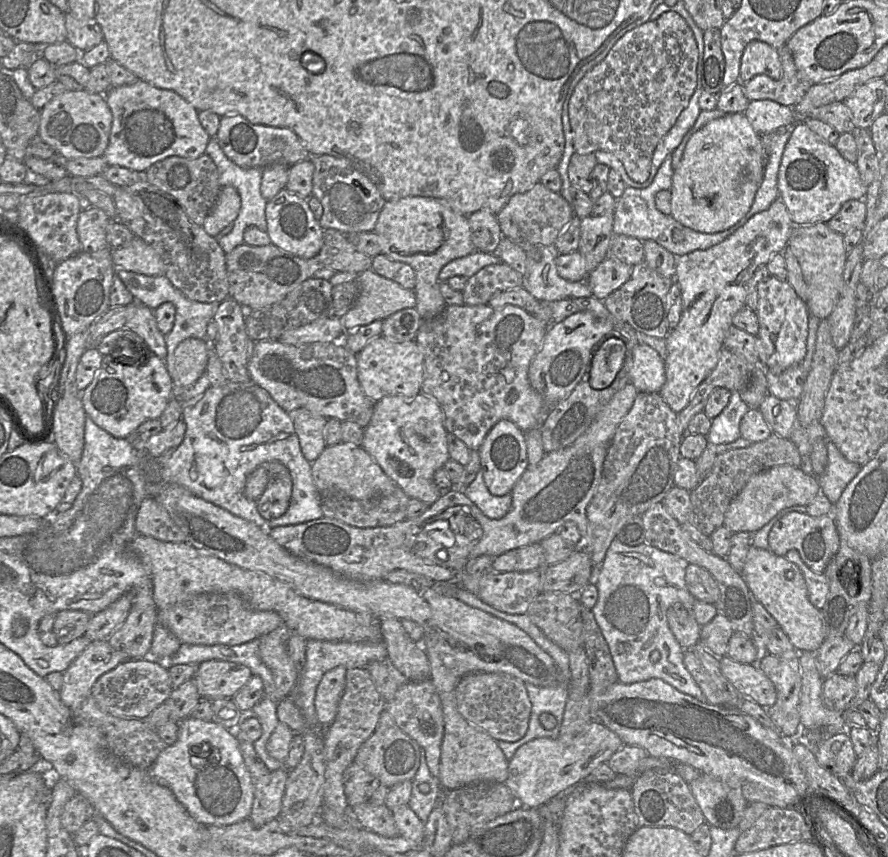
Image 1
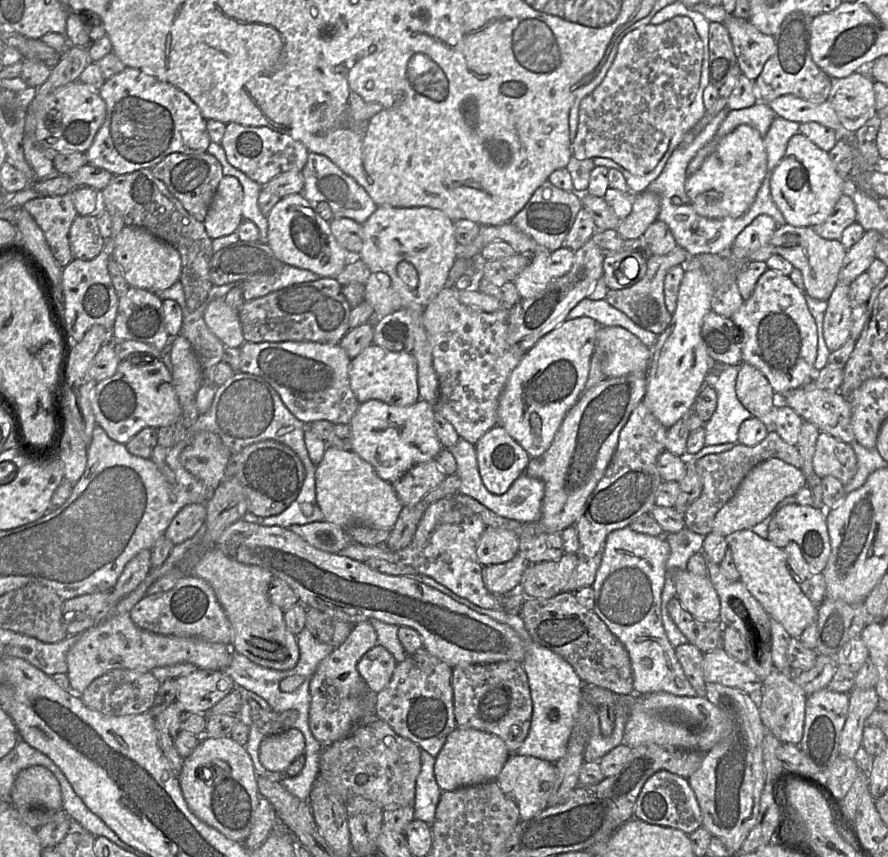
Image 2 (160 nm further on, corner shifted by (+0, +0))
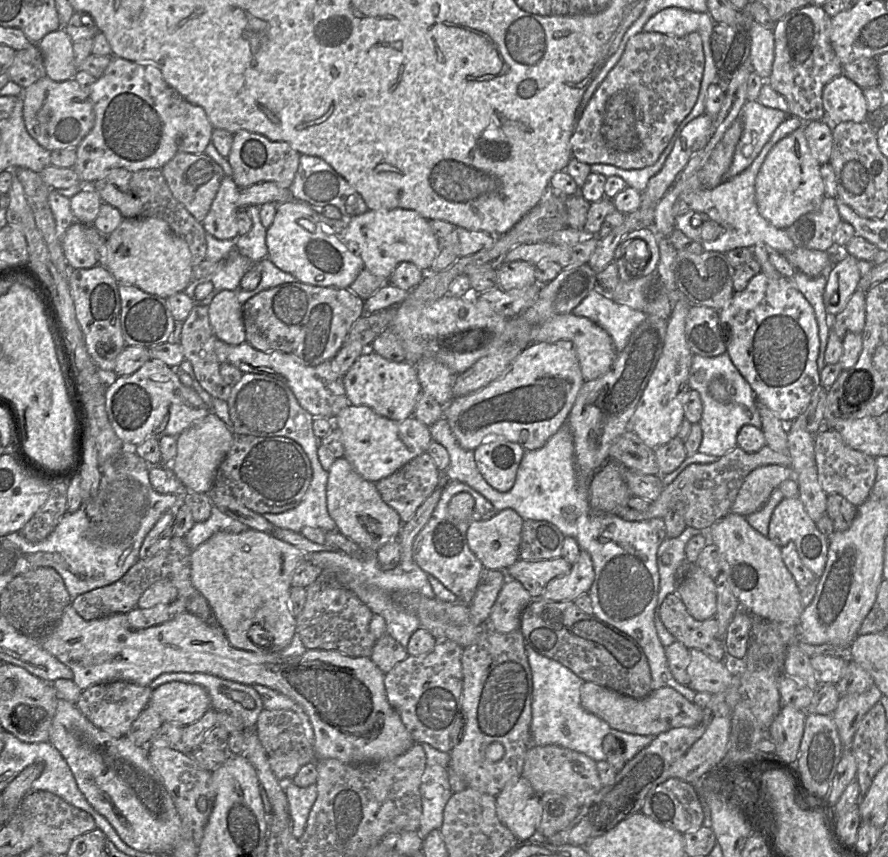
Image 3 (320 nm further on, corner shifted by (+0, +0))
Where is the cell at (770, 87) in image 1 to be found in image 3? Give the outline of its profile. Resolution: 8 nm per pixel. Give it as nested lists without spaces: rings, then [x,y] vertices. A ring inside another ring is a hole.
[[[809,4],[786,14],[775,23],[774,61],[767,81],[787,101],[789,115],[803,122],[825,120],[822,104],[824,86],[842,74],[843,64],[830,41],[831,17],[823,7]]]

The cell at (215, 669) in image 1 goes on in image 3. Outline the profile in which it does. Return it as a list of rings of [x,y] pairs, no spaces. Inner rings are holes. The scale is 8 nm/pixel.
[[[172,681],[153,690],[149,704],[164,722],[188,726],[211,708],[211,699],[200,685]]]

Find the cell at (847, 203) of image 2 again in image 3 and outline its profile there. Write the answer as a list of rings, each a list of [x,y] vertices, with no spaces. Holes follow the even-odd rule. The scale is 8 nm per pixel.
[[[825,196],[818,210],[802,215],[786,232],[796,247],[832,252],[833,236],[841,221],[837,200]]]

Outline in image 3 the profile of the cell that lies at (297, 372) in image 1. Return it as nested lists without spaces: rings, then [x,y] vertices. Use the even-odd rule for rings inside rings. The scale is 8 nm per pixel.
[[[248,342],[239,345],[229,345],[228,363],[239,368],[243,373],[259,373],[272,376],[286,384],[303,409],[313,417],[334,417],[345,407],[352,405],[346,395],[343,377],[335,372],[331,360],[310,366],[294,354],[282,351],[264,352],[251,346]]]

